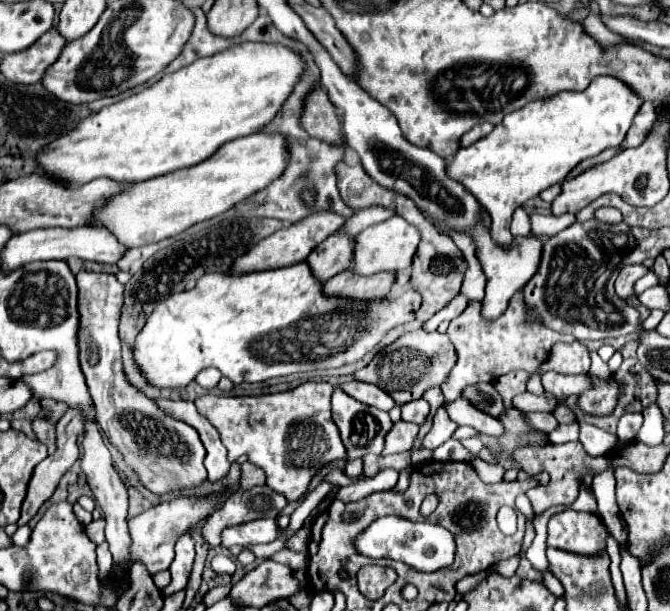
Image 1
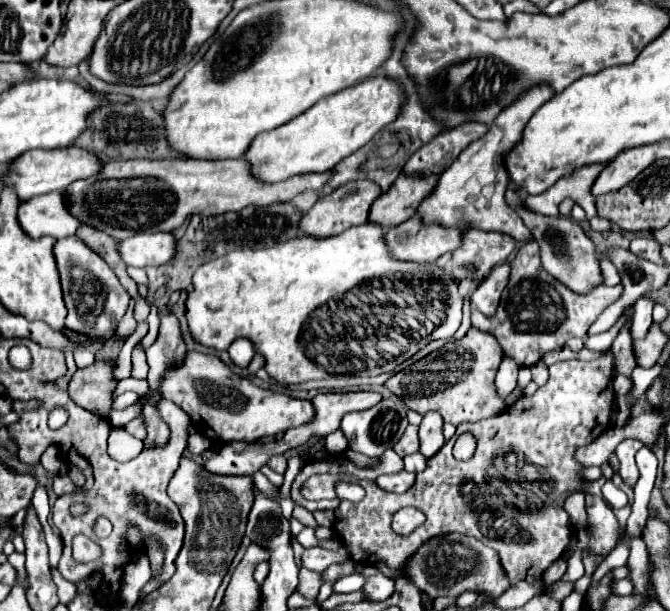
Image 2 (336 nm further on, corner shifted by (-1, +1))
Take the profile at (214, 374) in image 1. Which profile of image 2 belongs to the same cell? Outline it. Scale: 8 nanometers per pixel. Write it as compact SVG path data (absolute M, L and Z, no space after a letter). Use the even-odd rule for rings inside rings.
M238 338L238 340L228 348L228 354L230 354L230 358L232 358L232 362L234 362L236 366L246 368L246 366L252 362L252 358L254 358L256 348L254 348L254 344L252 344L248 338Z

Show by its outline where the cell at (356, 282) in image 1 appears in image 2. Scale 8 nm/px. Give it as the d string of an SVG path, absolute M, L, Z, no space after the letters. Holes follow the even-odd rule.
M410 218L386 230L386 242L392 254L406 262L436 262L442 254L462 244L464 228L424 226L420 218Z

